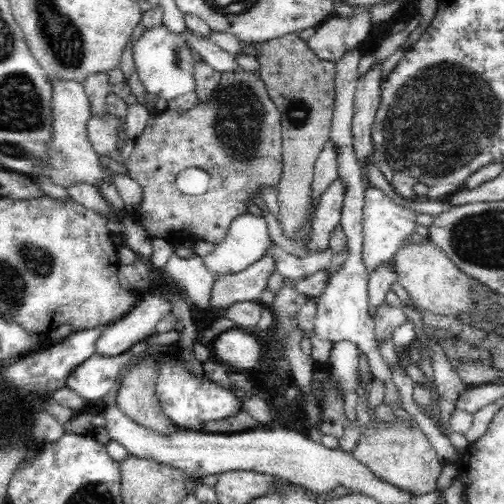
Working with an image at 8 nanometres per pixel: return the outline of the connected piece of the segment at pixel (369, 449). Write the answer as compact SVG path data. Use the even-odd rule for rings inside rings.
M416 422L412 424L370 424L370 430L360 438L353 457L364 463L379 479L391 483L392 486L403 488L414 495L426 494L436 490L436 480L442 470L442 462L436 456L434 448L422 430L418 430Z

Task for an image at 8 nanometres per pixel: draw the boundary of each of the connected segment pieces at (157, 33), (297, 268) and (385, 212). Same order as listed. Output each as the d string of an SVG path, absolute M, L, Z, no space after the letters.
M163 23L146 28L134 43L132 56L135 72L148 95L168 101L195 92L194 66L198 62L194 60L193 50L188 46L184 34L170 30Z
M271 240L264 255L274 259L274 271L281 274L283 278L296 281L304 278L304 276L309 277L322 268L327 268L333 257L328 248L319 253L308 252L303 259L298 259L292 254L286 253L283 248Z
M372 185L365 190L365 204L363 207L363 251L362 256L368 272L379 268L383 262L394 259L398 250L410 242L411 235L415 232L416 217L418 213L397 205L392 199Z

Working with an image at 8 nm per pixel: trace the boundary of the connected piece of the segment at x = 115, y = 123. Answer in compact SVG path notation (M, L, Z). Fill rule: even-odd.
M108 115L108 118L90 118L87 121L88 142L91 142L92 149L96 153L110 154L116 148L118 142L117 131L125 126L126 122Z

